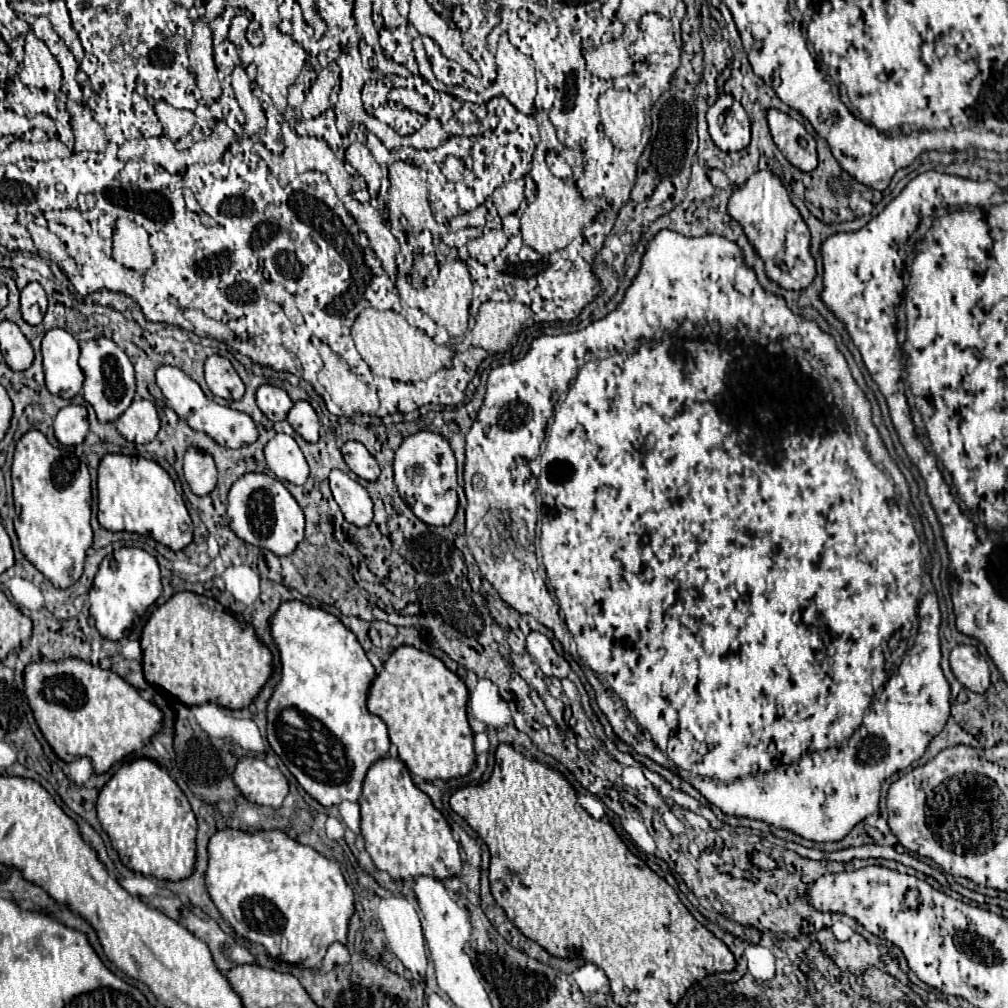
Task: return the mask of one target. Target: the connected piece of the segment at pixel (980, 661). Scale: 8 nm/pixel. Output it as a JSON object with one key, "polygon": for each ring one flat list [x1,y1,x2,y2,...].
{"polygon":[[956,646,950,652,950,668,956,680,972,692,986,692,986,688,990,686,988,662,974,646]]}

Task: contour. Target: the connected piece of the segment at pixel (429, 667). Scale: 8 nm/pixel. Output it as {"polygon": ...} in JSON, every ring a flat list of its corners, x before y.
{"polygon":[[414,646,396,648,368,690,368,710,388,726,390,742,398,748,406,768,424,780,450,780,470,772,476,754,466,720,466,702,466,684,436,656]]}

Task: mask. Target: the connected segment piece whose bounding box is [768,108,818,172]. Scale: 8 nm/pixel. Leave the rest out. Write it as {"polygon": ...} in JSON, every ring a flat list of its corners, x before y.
{"polygon":[[770,108,768,124,774,144,786,156,788,162,792,162,802,172,812,172,818,166,816,140,812,138,812,134,806,132,806,128,798,120,790,118,788,114,776,108]]}

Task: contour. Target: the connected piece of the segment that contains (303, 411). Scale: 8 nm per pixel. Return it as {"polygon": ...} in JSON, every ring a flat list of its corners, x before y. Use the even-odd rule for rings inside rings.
{"polygon":[[306,400,294,402,286,420,294,428,294,432,300,434,306,442,316,442,318,440,320,422,318,422,318,416,316,416,314,408,310,406,310,402,306,402]]}

